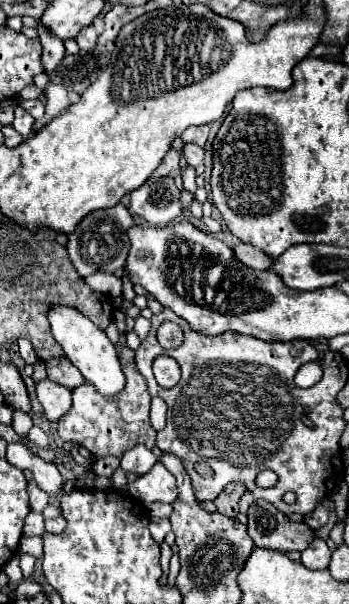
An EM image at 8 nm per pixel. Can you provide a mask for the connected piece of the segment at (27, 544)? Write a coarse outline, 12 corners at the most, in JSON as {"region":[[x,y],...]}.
{"region":[[23,538],[19,554],[43,556],[41,538]]}

